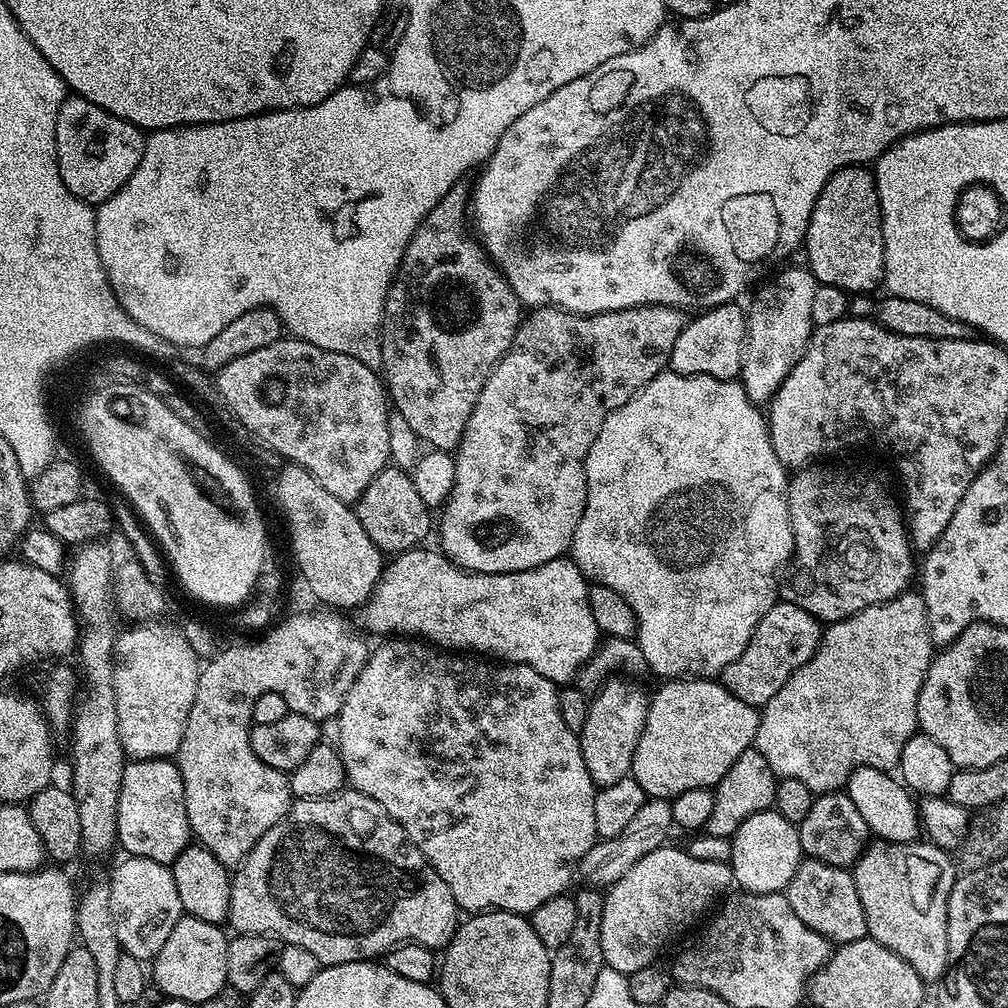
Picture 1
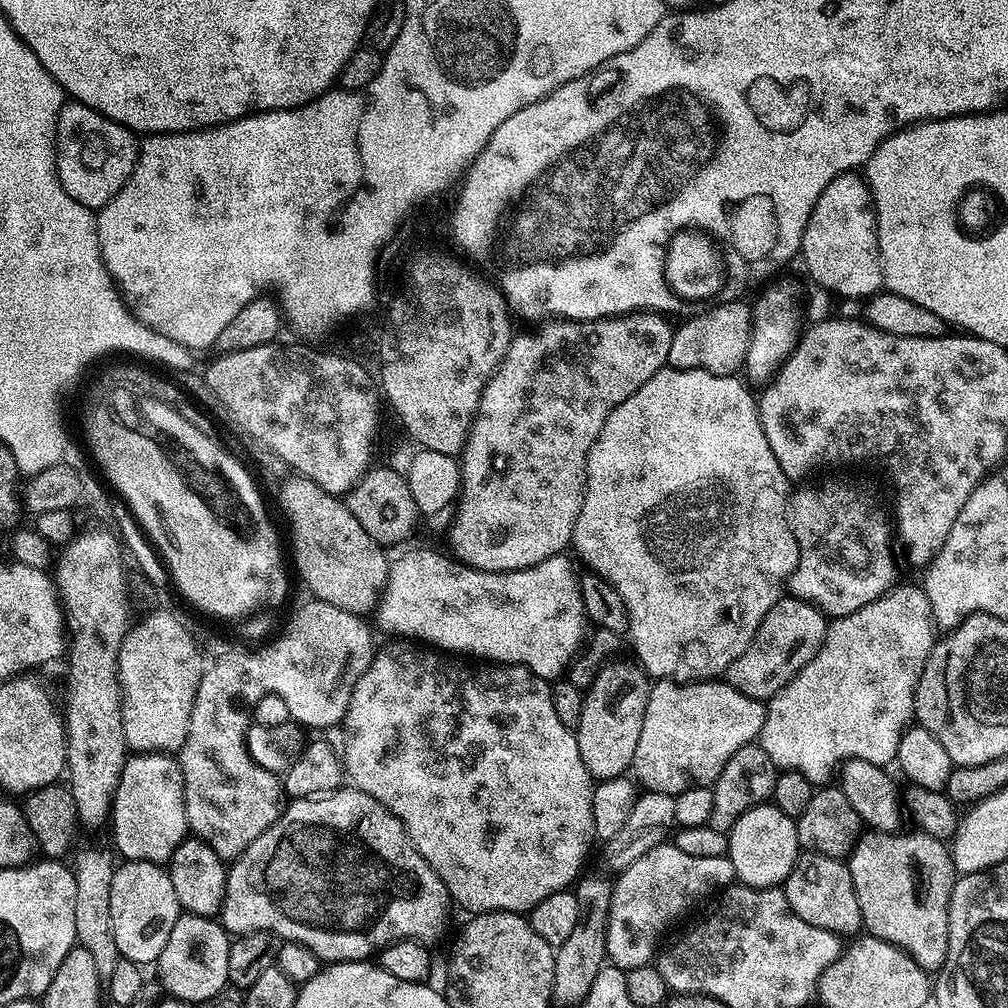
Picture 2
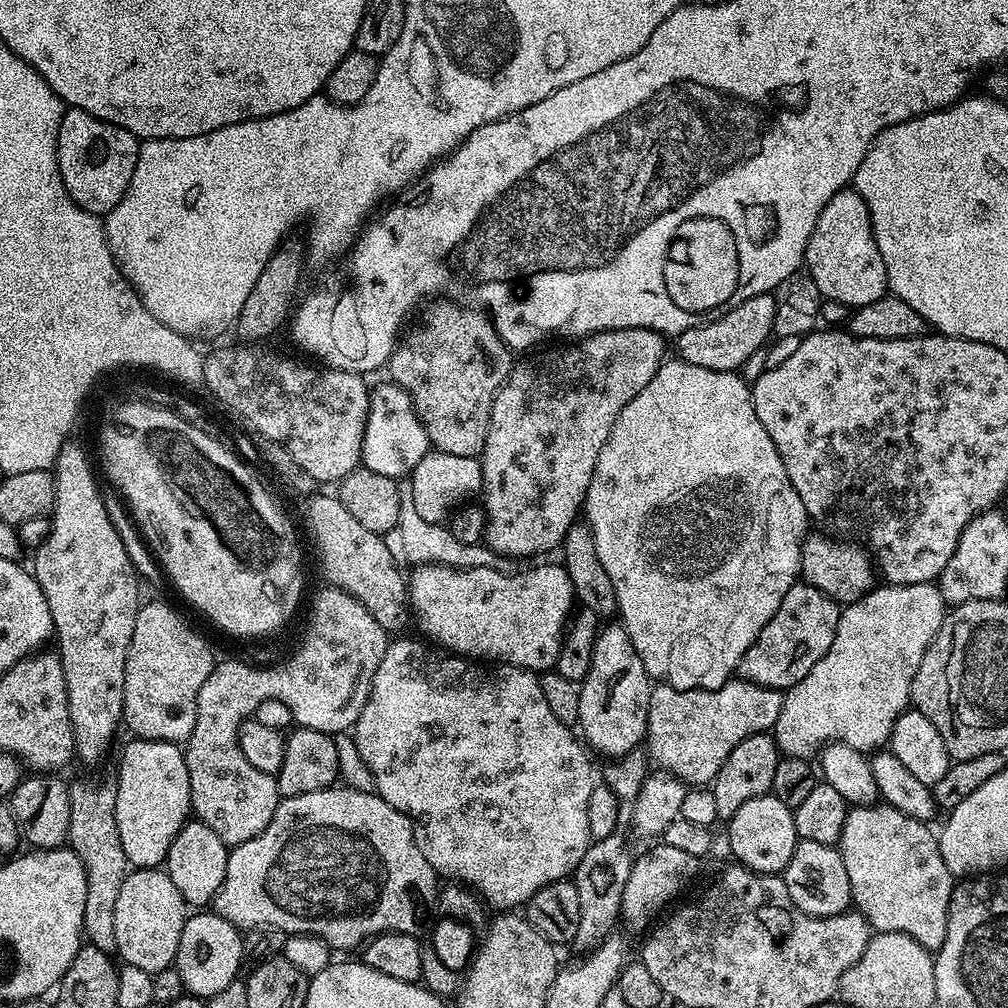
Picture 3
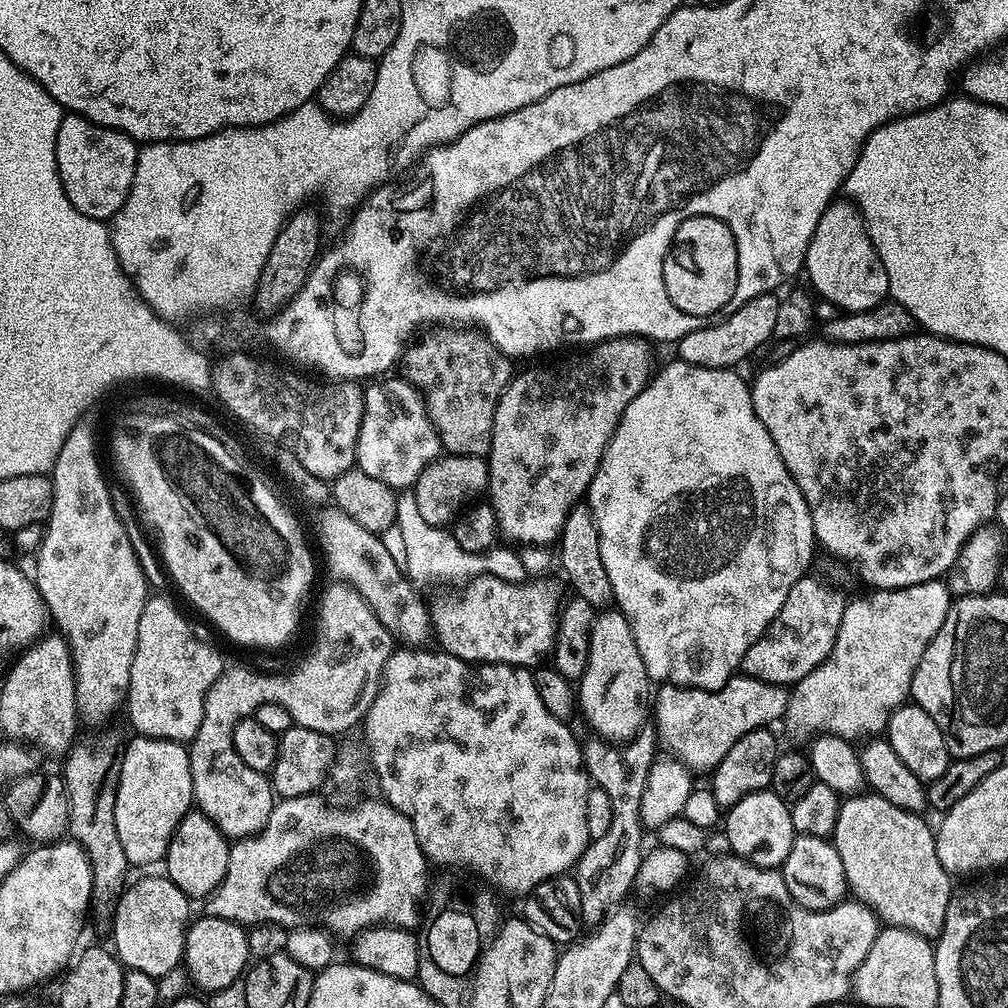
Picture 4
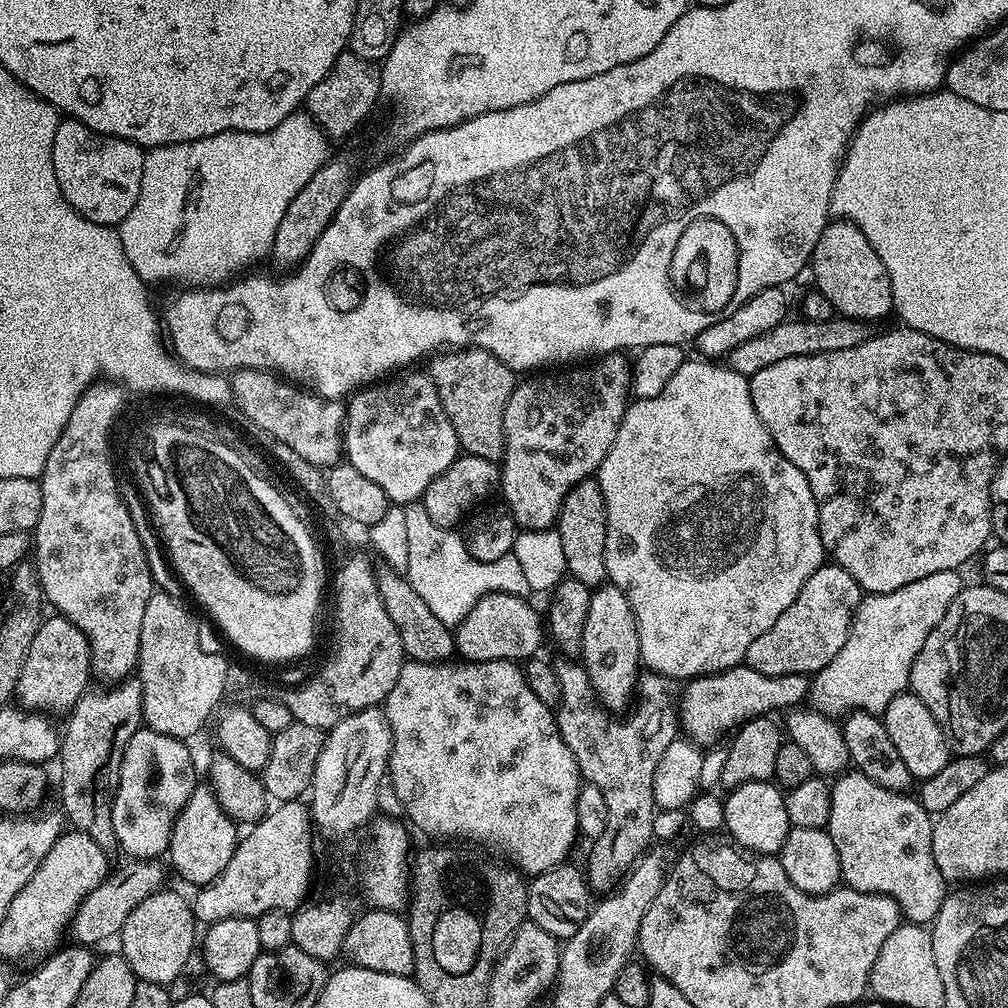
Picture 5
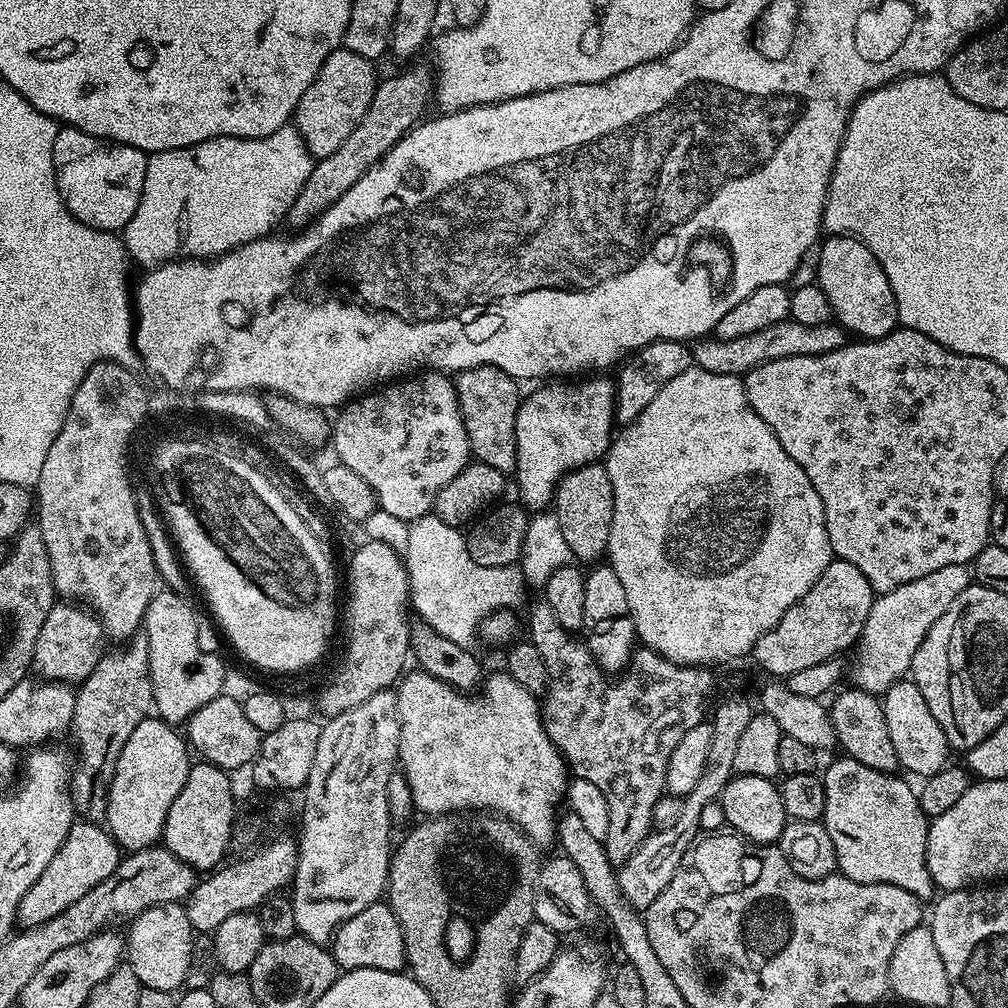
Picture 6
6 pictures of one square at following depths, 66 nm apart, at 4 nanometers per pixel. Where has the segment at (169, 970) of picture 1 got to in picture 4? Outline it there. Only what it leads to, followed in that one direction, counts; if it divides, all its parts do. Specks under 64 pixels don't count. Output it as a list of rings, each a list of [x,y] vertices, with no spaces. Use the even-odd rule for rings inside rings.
[[[201,915],[201,920],[193,919],[184,943],[183,967],[188,967],[192,980],[208,994],[222,990],[237,983],[245,975],[250,964],[248,954],[248,934],[245,925],[232,920],[223,920],[213,916]]]

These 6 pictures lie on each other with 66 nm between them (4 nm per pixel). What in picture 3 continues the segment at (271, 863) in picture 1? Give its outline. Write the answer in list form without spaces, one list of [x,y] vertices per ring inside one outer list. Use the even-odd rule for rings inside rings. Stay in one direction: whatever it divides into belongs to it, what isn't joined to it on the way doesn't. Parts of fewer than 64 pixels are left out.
[[[333,786],[310,794],[283,797],[280,805],[276,807],[274,818],[270,818],[266,830],[262,830],[262,834],[250,838],[245,844],[235,845],[229,851],[228,861],[226,862],[226,878],[222,882],[220,893],[216,895],[214,901],[214,911],[218,915],[226,918],[226,922],[230,922],[241,930],[277,928],[285,934],[317,936],[320,940],[325,940],[328,947],[333,950],[356,947],[356,949],[359,949],[367,944],[373,936],[380,936],[383,932],[420,934],[420,931],[422,931],[421,933],[425,931],[430,920],[430,913],[438,899],[438,887],[436,888],[438,877],[435,870],[430,866],[430,862],[426,862],[422,850],[416,844],[416,835],[412,829],[413,821],[409,820],[405,812],[394,810],[394,806],[390,806],[390,802],[386,802],[382,797],[376,795],[375,791],[359,792],[356,788],[340,787]]]

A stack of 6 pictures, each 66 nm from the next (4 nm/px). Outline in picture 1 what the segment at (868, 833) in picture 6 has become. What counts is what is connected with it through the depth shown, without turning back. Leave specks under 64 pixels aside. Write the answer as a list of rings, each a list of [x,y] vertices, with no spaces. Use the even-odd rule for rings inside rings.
[[[920,838],[910,842],[877,839],[869,843],[854,865],[858,898],[862,898],[868,936],[886,946],[886,950],[894,950],[898,958],[910,962],[925,982],[943,981],[944,971],[948,969],[948,903],[950,890],[958,875],[958,869],[948,856],[951,855],[945,849]]]

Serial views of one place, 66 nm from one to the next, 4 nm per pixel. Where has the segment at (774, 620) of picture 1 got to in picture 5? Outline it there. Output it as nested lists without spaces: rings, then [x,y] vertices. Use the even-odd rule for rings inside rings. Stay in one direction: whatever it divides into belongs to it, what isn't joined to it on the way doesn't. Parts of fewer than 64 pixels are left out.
[[[835,562],[821,564],[810,578],[806,578],[806,586],[798,590],[798,598],[782,610],[778,622],[774,622],[766,634],[761,634],[750,650],[746,650],[743,663],[767,676],[808,676],[822,671],[834,654],[842,650],[861,599],[862,590],[858,582],[854,582],[842,566]]]

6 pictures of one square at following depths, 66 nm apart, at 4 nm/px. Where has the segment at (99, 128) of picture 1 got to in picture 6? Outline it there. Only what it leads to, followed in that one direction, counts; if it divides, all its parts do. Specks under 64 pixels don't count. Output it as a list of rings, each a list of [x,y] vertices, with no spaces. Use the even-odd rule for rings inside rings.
[[[61,127],[58,138],[54,138],[54,170],[56,185],[74,218],[91,228],[103,232],[119,233],[134,218],[138,202],[142,198],[142,182],[146,182],[146,166],[149,153],[129,144],[117,144],[115,140],[103,140],[86,134],[77,128]]]

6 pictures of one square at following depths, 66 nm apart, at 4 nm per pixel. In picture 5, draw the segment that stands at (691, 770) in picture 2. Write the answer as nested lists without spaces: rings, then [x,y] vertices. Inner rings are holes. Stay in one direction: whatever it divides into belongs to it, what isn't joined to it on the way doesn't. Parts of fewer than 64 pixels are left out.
[[[747,666],[728,668],[725,672],[718,672],[710,676],[695,677],[683,685],[682,688],[682,715],[680,716],[680,728],[685,732],[687,739],[700,746],[712,746],[724,735],[727,737],[733,730],[739,729],[741,724],[753,720],[755,716],[768,716],[776,714],[779,708],[792,710],[805,703],[810,692],[810,680],[808,676],[798,674],[786,674],[785,676],[767,676],[758,674],[758,670]]]

